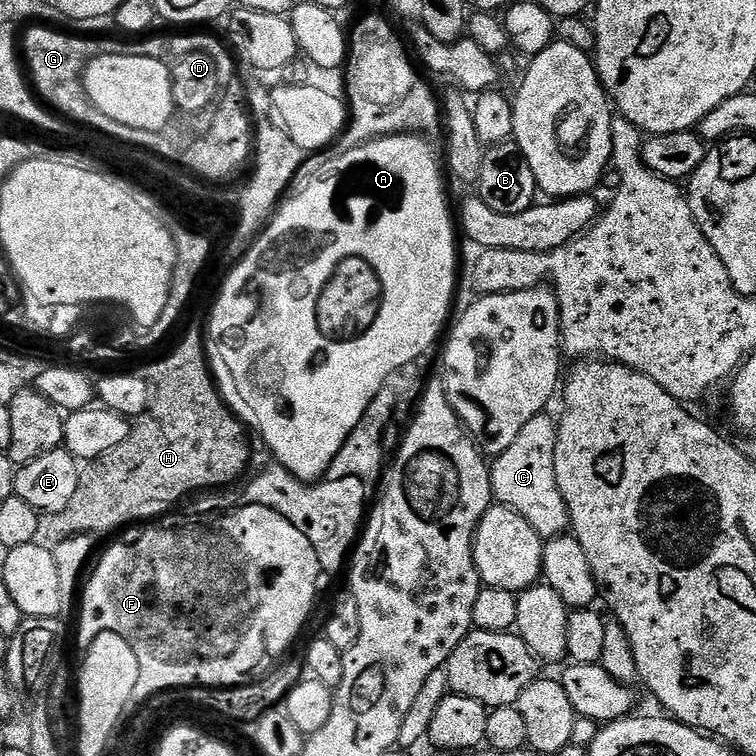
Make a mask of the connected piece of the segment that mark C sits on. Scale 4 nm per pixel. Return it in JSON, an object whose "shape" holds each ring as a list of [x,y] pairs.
{"shape":[[[543,412],[526,422],[511,446],[493,459],[489,469],[493,497],[522,515],[543,540],[563,535],[571,525],[568,507],[554,475],[558,424],[548,415]]]}

